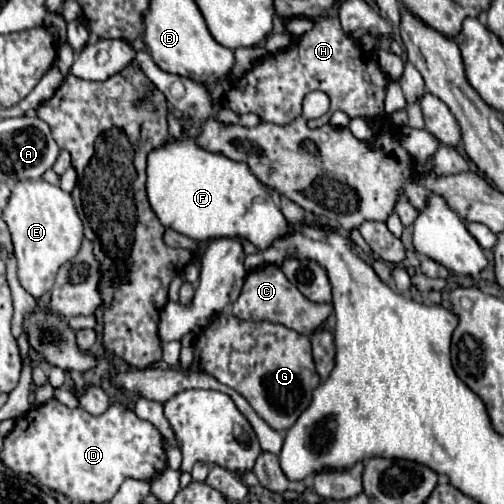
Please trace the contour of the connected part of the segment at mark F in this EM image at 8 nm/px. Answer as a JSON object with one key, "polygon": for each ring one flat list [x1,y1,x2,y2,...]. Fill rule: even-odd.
{"polygon":[[138,52,136,62,140,70,148,76,152,84,160,92,164,92,166,100,172,108,182,110,186,118,184,138,178,142,170,142,164,148,150,152,148,156,148,198,150,204,166,228,172,228,180,234,186,234,196,240,216,240,216,238,240,238,250,240,258,250,268,248,268,244,288,232,288,220,272,200,270,188,260,182,248,164,232,162,226,156,212,154,196,146,194,134,196,128,210,116,218,114,218,104,212,100,212,94,204,84,194,82,190,78,174,76,162,72,148,52],[174,82,182,82,186,92,182,98,174,98,170,94,170,86]]}

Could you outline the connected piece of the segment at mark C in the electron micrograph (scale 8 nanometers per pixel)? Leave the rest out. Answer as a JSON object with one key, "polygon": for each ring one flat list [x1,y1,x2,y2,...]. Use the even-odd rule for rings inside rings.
{"polygon":[[266,266,262,270,254,270,246,276,240,300,232,304,232,314,240,320,266,320,272,324,282,324,290,330,310,336,330,314,330,304,312,304,308,298,300,294,300,290,288,282,278,266]]}

